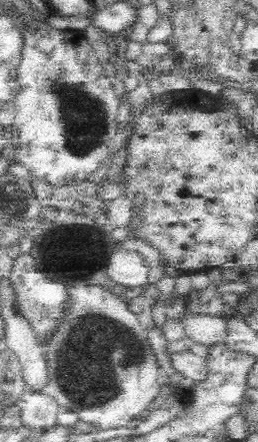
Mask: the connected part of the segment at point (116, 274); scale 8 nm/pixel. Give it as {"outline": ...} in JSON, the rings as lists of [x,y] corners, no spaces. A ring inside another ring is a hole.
{"outline":[[[117,249],[111,254],[106,272],[112,283],[137,289],[148,282],[149,270],[139,252]]]}

